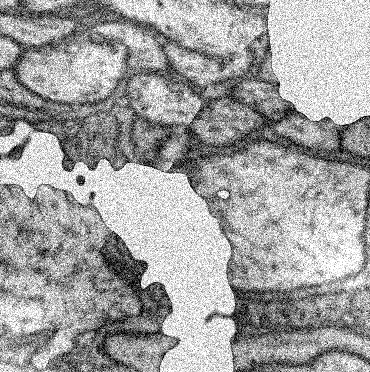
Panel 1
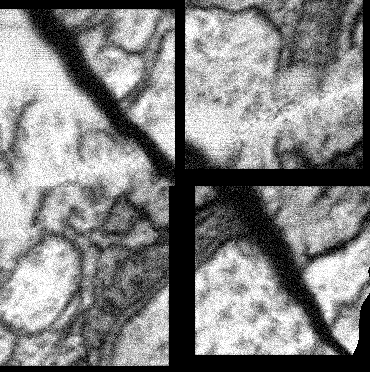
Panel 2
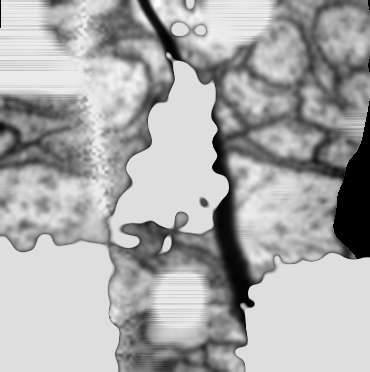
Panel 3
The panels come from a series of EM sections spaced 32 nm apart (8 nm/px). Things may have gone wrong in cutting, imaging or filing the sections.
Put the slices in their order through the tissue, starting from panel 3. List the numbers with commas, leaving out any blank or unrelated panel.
3, 1, 2

